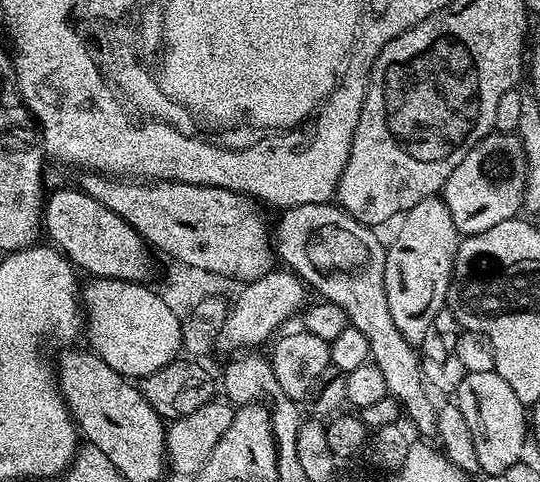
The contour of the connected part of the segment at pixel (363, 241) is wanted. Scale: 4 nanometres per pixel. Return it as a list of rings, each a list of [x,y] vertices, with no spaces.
[[[327,202],[327,203],[316,203],[315,205],[299,205],[289,208],[284,208],[278,215],[280,215],[277,223],[275,221],[273,227],[273,240],[274,248],[278,258],[283,259],[282,263],[286,268],[293,271],[294,274],[300,276],[303,283],[309,286],[312,290],[313,288],[320,294],[318,295],[322,300],[326,302],[339,305],[343,309],[346,316],[349,318],[349,326],[359,329],[359,333],[363,333],[363,337],[367,337],[367,345],[369,346],[369,358],[372,363],[379,365],[379,370],[383,372],[383,378],[387,380],[387,389],[389,394],[401,404],[403,408],[404,418],[410,419],[413,422],[413,427],[418,431],[418,436],[421,437],[433,437],[437,434],[437,407],[435,403],[429,400],[430,392],[427,390],[427,384],[425,381],[425,376],[421,373],[421,357],[416,346],[408,343],[408,341],[399,333],[399,329],[395,326],[395,321],[391,321],[390,309],[387,306],[387,295],[385,289],[385,273],[386,273],[386,253],[388,248],[386,244],[382,243],[379,239],[379,234],[374,228],[367,226],[365,223],[360,222],[357,218],[351,217],[349,213],[343,210],[338,204]]]

